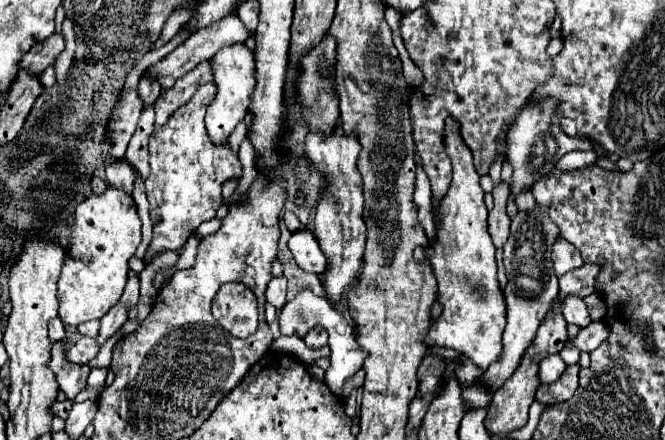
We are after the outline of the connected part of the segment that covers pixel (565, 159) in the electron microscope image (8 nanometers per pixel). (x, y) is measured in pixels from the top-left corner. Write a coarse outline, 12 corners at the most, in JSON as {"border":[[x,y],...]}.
{"border":[[594,150],[572,151],[556,164],[561,171],[582,169],[593,164]]}

